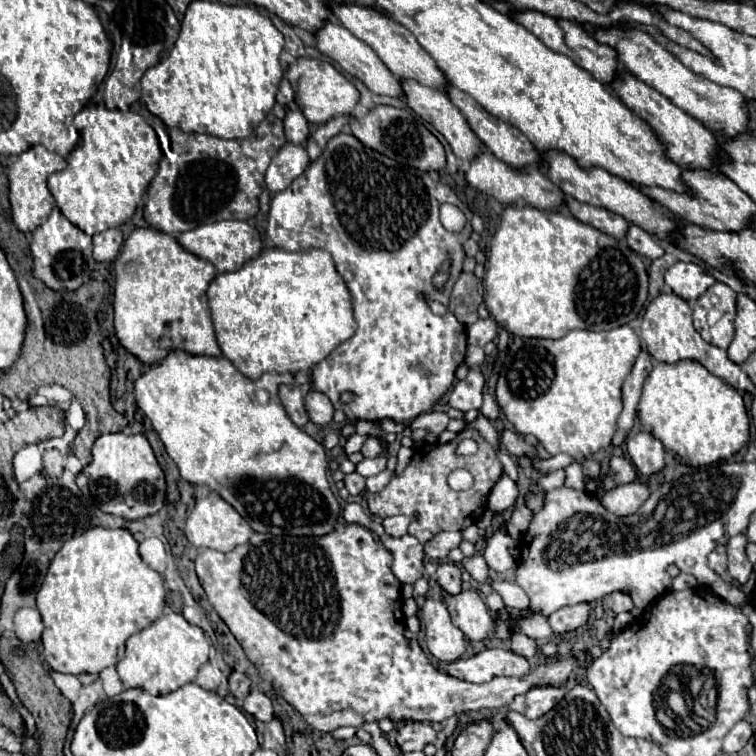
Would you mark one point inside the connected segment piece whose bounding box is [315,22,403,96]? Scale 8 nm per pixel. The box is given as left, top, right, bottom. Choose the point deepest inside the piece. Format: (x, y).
(334, 40)

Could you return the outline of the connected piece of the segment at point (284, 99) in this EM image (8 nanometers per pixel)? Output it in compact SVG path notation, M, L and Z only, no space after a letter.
M283 78L283 80L281 80L281 84L279 84L277 102L279 102L281 106L287 106L287 104L291 104L291 102L293 102L293 90L291 90L291 86L289 86L289 80L287 80L287 78Z

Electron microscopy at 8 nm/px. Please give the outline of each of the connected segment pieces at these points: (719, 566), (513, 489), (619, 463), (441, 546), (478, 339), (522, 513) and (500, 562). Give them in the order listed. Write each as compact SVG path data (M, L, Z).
M717 546L709 554L709 568L713 568L719 576L727 578L727 550L725 550L725 546Z
M503 474L503 476L499 478L499 482L493 486L491 494L489 494L489 506L487 506L487 508L489 508L493 514L501 514L501 512L513 508L517 496L519 496L517 484L515 484L507 474Z
M613 456L609 462L609 474L603 478L603 488L609 490L617 484L627 484L627 482L635 482L637 472L633 470L633 466L629 464L629 460Z
M439 532L425 544L425 554L433 560L445 560L447 554L461 544L461 532Z
M493 318L477 320L475 324L471 324L467 328L467 342L477 344L477 346L485 346L487 342L493 342L497 338L497 332L499 332L499 326Z
M515 508L515 512L511 514L507 532L509 532L513 538L521 538L521 534L525 534L525 530L529 528L531 516L533 516L533 512L531 512L529 508Z
M497 530L491 538L487 538L487 548L483 556L491 570L507 572L519 562L517 540L513 540L505 530Z

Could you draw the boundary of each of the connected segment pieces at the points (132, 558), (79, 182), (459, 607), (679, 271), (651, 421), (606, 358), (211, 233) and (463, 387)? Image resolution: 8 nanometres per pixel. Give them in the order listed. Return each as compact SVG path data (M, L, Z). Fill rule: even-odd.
M89 528L81 536L67 540L51 560L45 582L37 594L37 610L45 624L41 636L45 646L43 654L55 672L99 674L125 656L125 644L131 634L143 630L161 616L165 606L163 578L141 560L137 546L129 530Z
M85 106L75 116L75 126L79 130L77 148L67 156L67 168L51 174L47 184L65 218L93 236L125 224L135 214L137 204L159 170L163 152L155 130L133 111Z
M463 590L457 596L443 594L443 600L449 608L453 624L465 634L467 640L481 642L491 634L495 620L475 590Z
M677 262L665 272L665 284L683 300L695 302L711 284L715 284L715 278L697 264Z
M683 360L677 364L657 364L651 370L639 400L639 420L649 434L663 442L667 452L679 456L679 460L687 466L705 466L727 460L737 454L749 440L749 416L741 394L693 360Z
M628 324L607 330L573 330L559 340L541 340L541 338L513 338L507 348L507 358L499 372L497 380L497 402L515 426L519 434L533 434L549 454L567 452L575 462L565 472L565 486L583 490L583 472L579 472L579 460L605 450L611 444L611 438L617 428L617 416L621 414L621 384L633 368L637 354L641 352L641 340L629 328Z
M223 220L223 222L213 222L213 224L203 224L203 226L197 226L189 232L183 232L177 236L177 242L189 250L191 254L203 258L203 260L209 260L217 272L235 272L239 270L247 260L253 260L259 256L261 252L261 236L259 232L249 226L247 222L241 222L241 220Z
M471 366L469 374L465 380L459 380L449 396L451 408L458 409L462 412L475 409L480 410L483 404L483 386L485 378L479 366Z

